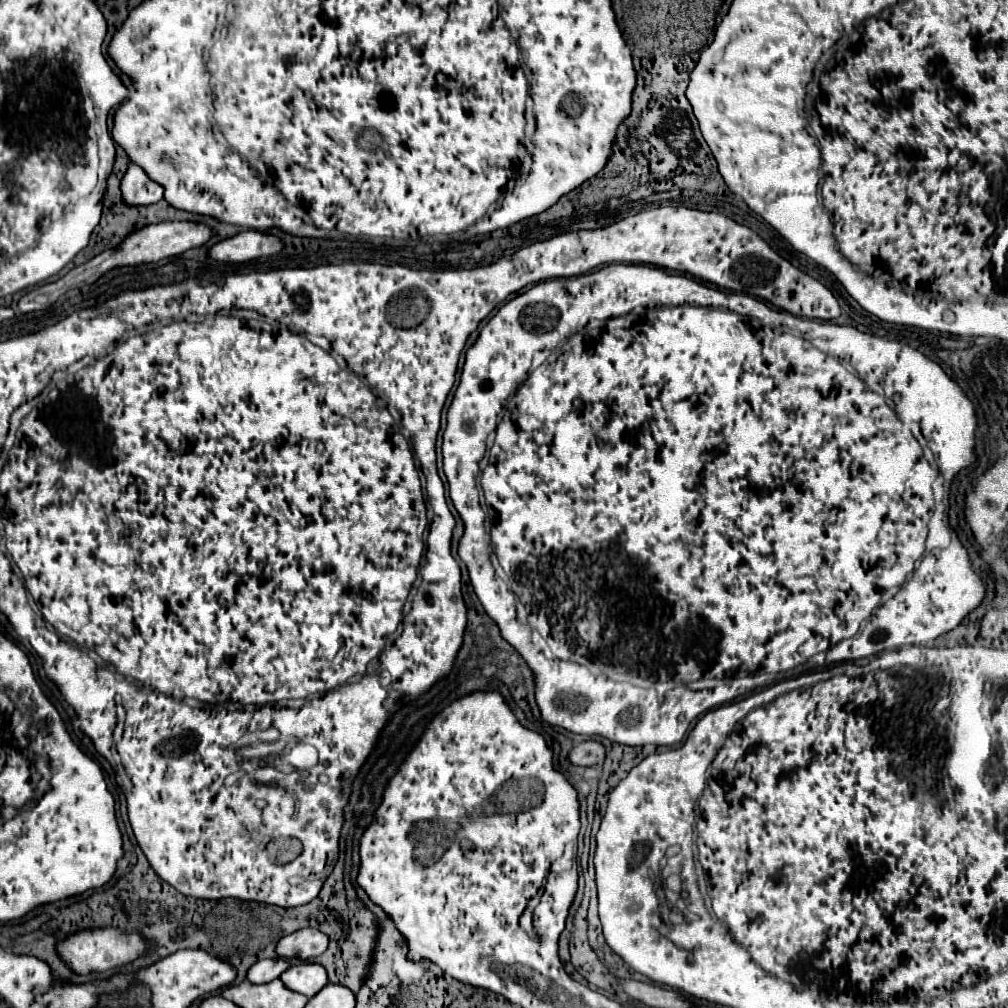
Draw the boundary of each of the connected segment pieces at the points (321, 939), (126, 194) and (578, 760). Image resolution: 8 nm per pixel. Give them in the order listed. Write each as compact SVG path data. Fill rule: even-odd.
M300 929L300 931L294 931L286 937L282 937L278 941L278 955L284 957L284 959L312 959L312 957L318 957L322 955L326 949L328 949L328 943L330 943L330 937L326 933L322 933L320 929Z
M130 165L122 179L122 197L128 205L148 205L162 199L162 185L152 181L144 169L138 165Z
M584 741L576 747L572 747L572 751L568 753L568 761L572 765L596 765L604 761L604 745L598 741Z

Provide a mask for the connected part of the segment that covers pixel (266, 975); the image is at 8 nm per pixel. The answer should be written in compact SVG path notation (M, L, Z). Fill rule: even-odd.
M262 959L256 961L252 965L252 969L248 971L248 981L252 983L266 983L266 981L274 981L280 977L280 973L284 973L284 969L290 969L290 961L284 959Z

